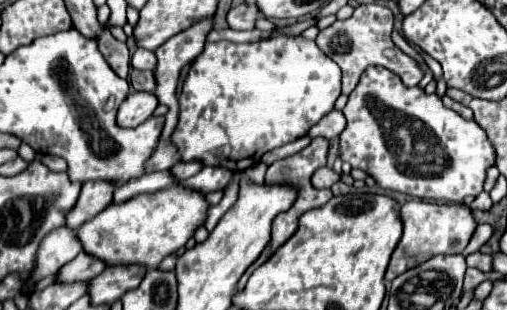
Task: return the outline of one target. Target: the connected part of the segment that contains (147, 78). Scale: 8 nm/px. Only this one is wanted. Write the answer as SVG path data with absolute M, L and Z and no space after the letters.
M131 69L131 73L129 73L129 83L133 85L135 91L153 91L153 89L155 89L153 71Z

